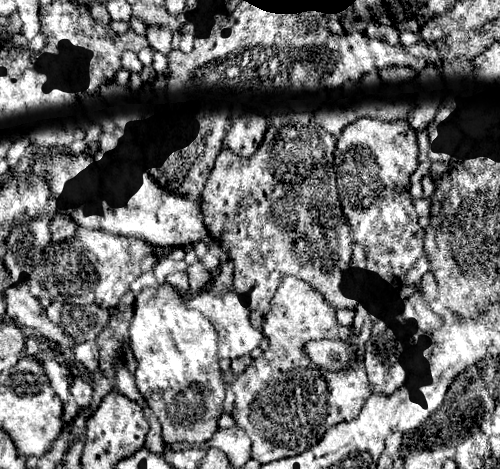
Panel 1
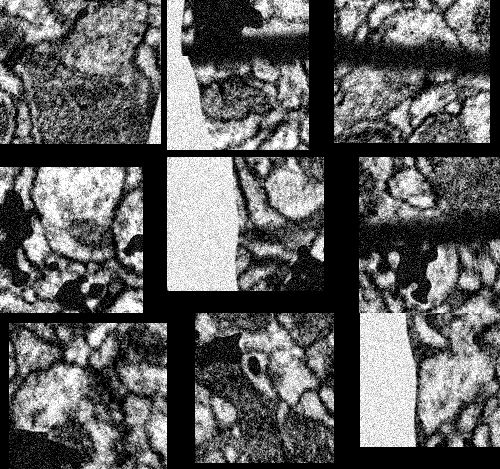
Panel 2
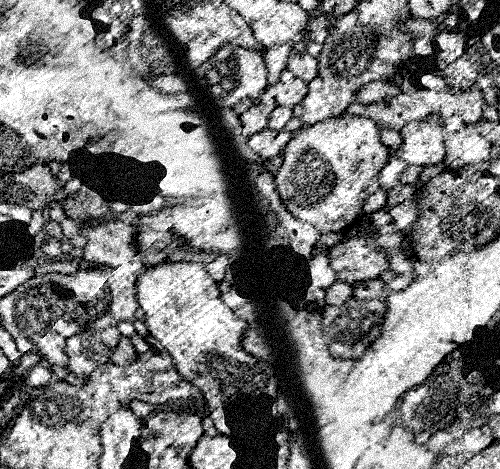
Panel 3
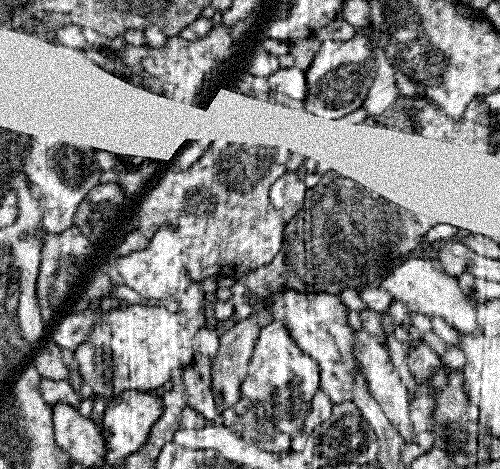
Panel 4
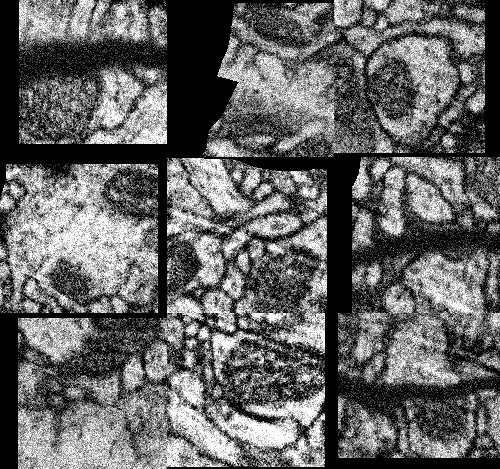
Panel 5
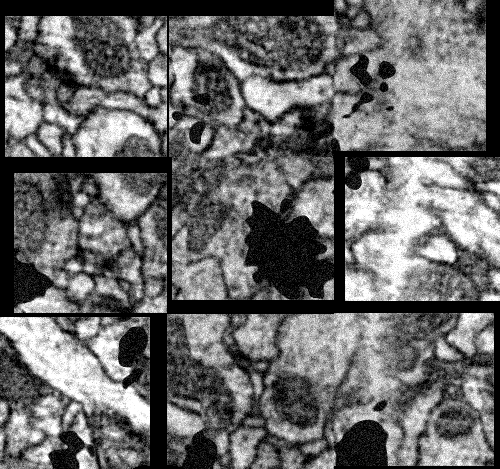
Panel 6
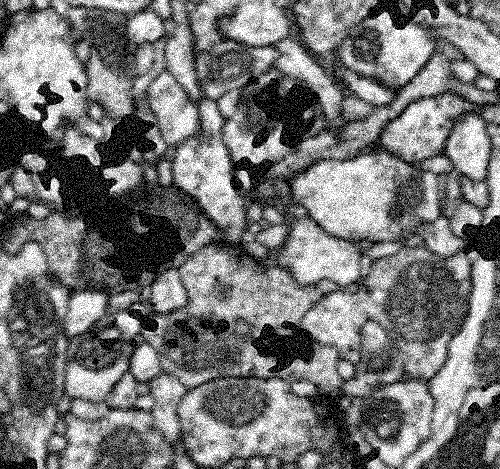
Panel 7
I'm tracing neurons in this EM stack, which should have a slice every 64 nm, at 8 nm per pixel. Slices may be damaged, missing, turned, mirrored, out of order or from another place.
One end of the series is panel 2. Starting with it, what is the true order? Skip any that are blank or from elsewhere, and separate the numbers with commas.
2, 4, 7, 1, 6, 5, 3

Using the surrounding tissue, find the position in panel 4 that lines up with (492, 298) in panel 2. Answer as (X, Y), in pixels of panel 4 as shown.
(183, 335)

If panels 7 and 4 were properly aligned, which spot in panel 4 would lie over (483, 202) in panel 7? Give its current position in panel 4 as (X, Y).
(38, 380)

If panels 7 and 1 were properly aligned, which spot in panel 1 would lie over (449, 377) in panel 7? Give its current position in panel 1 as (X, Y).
(365, 424)

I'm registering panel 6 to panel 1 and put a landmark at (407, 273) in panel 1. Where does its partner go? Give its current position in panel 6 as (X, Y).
(93, 256)

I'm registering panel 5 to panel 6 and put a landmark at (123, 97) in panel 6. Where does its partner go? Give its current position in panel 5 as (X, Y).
(410, 27)

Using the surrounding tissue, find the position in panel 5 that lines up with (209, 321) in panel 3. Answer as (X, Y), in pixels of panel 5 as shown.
(435, 376)

